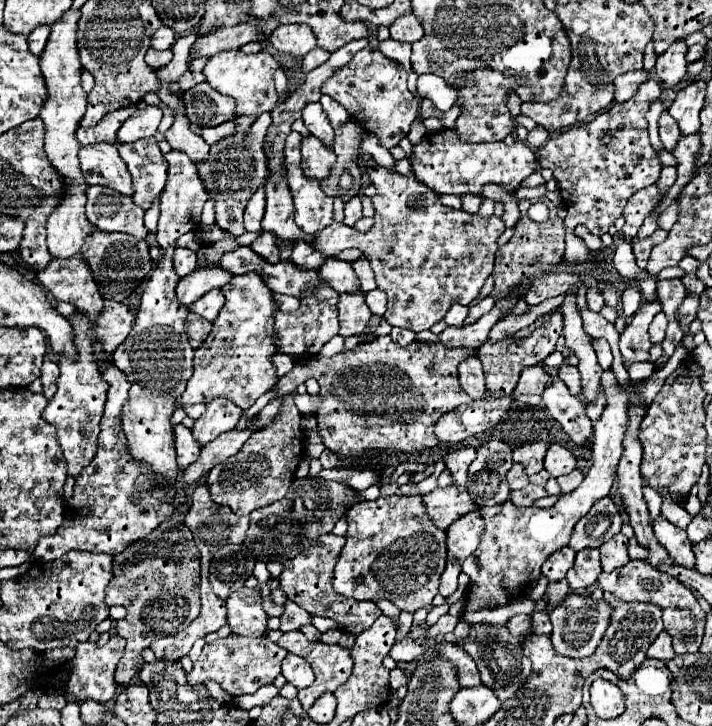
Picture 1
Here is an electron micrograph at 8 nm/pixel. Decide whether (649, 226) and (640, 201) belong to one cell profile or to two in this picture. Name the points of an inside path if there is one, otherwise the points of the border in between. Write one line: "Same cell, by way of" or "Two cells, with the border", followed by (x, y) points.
Two cells, with the border (630, 239), (637, 235), (645, 218), (649, 214), (653, 214)

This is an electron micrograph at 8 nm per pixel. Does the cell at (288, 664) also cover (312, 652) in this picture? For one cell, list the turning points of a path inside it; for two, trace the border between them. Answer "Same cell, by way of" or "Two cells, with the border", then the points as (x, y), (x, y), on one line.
Two cells, with the border (288, 653), (305, 658), (314, 672), (313, 684), (308, 688), (299, 690)

